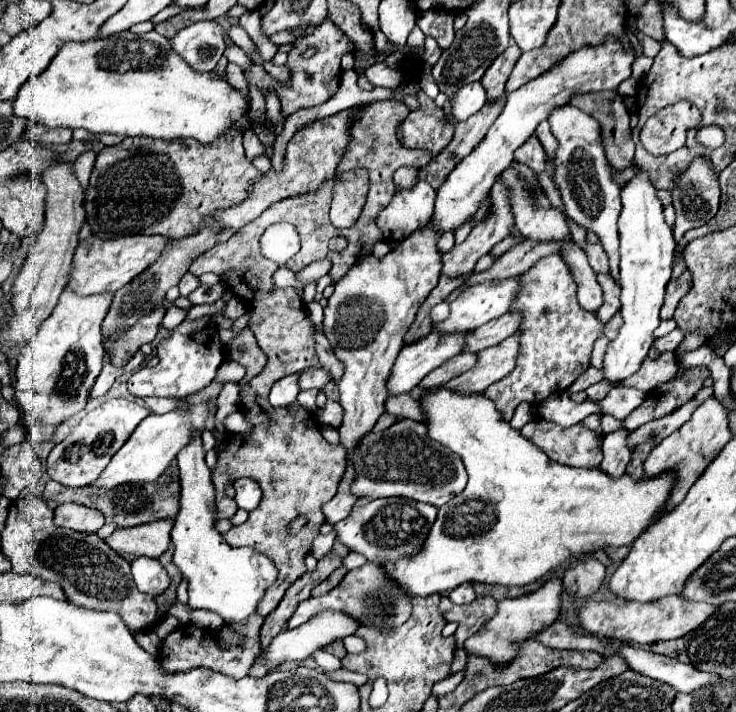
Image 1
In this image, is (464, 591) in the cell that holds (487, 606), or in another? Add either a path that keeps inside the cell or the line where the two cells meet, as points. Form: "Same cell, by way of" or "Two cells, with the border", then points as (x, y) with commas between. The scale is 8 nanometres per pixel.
Two cells, with the border (447, 594), (448, 598), (450, 598), (450, 600), (454, 602), (454, 604), (459, 605), (471, 604), (478, 596)

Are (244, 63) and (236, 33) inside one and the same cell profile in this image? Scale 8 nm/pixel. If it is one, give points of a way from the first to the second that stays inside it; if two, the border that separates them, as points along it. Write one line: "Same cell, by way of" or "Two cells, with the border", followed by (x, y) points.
Two cells, with the border (227, 37), (230, 37), (232, 39), (232, 42), (234, 42), (236, 46), (239, 46), (251, 58), (252, 64)

